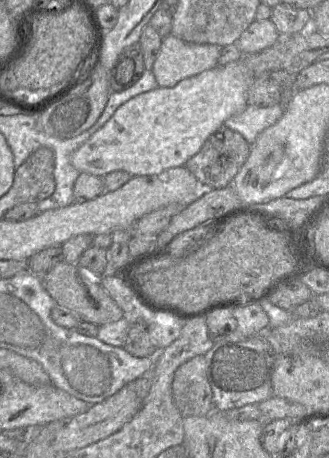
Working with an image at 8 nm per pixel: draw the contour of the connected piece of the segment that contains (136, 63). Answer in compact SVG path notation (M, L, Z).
M139 42L126 47L117 57L110 71L111 92L121 92L134 85L145 70Z

